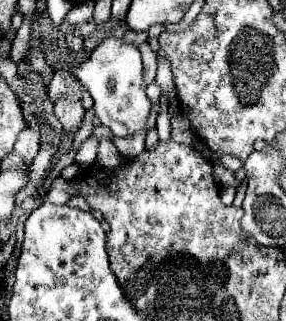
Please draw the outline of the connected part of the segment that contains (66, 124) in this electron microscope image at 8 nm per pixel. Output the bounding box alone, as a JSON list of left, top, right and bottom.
[55,93,85,137]

